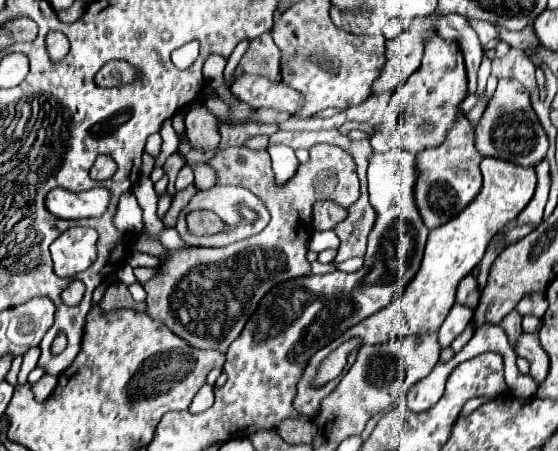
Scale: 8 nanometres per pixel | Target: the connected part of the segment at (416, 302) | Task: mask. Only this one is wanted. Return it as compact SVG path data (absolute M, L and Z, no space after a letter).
M484 157L482 163L480 163L480 171L482 171L482 177L484 177L484 185L482 185L480 193L454 219L450 219L448 223L444 223L444 225L430 231L428 243L426 243L426 253L424 253L424 259L422 259L422 267L416 273L416 277L412 279L412 283L406 287L406 291L400 297L396 297L394 303L390 303L388 307L384 307L382 311L378 311L370 319L354 325L344 335L334 339L334 343L328 343L326 347L322 347L320 351L316 351L310 357L310 363L306 363L302 375L300 375L298 383L296 383L294 405L298 407L298 413L312 419L318 413L320 401L338 385L338 381L341 381L346 371L356 361L358 349L354 349L349 354L346 366L334 381L330 381L328 385L320 387L320 389L312 387L310 379L316 375L316 367L320 365L320 361L332 349L336 349L340 343L344 343L346 339L360 337L362 345L364 343L378 345L378 343L396 339L400 335L416 335L416 333L422 333L422 331L438 331L438 327L446 319L450 307L454 305L458 283L482 261L490 239L502 227L506 227L510 221L514 221L518 217L518 213L530 203L530 199L534 195L534 189L536 189L536 171L534 171L534 167L518 167L516 163L510 163L510 161Z

